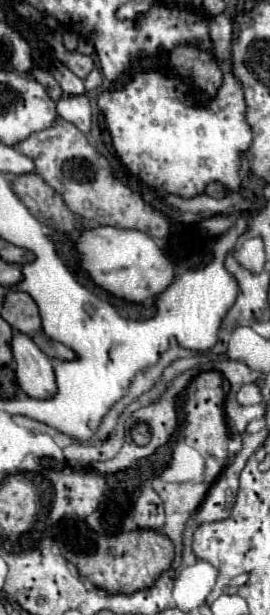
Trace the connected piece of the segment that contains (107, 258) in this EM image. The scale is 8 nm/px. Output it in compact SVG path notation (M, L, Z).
M113 226L85 228L81 238L77 240L77 250L81 254L83 268L89 272L89 276L97 286L131 302L143 302L145 288L147 298L161 294L173 282L175 276L173 262L153 242L151 236L139 230L123 230Z

